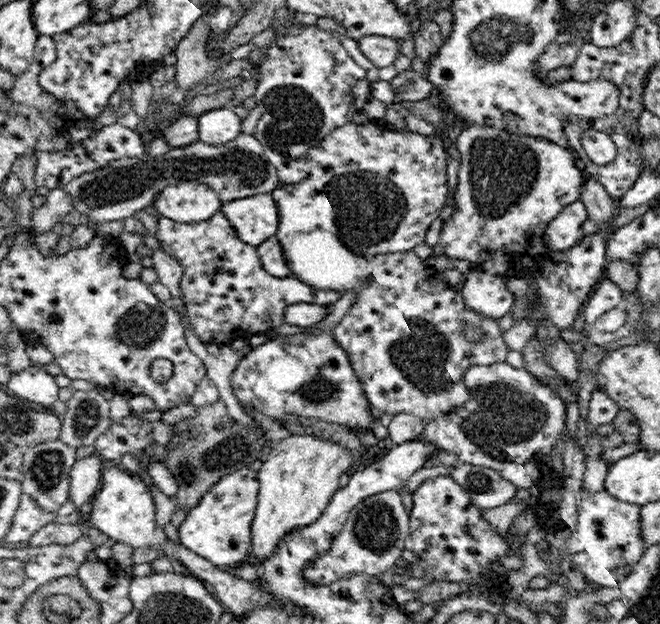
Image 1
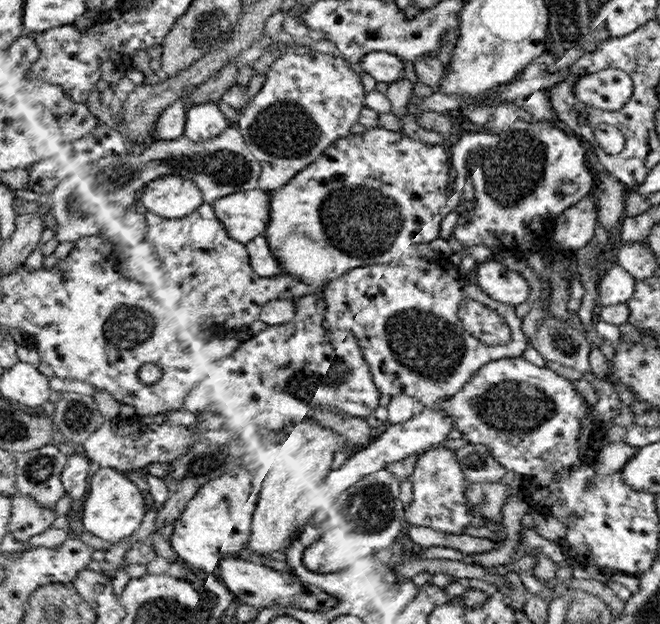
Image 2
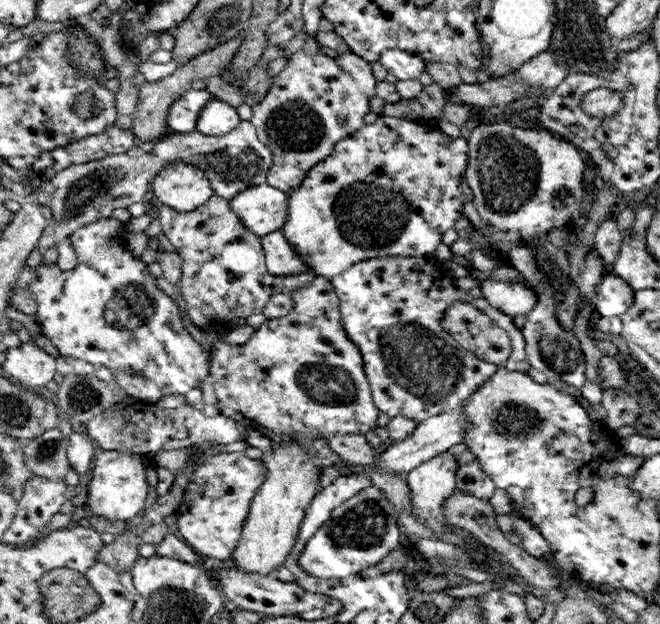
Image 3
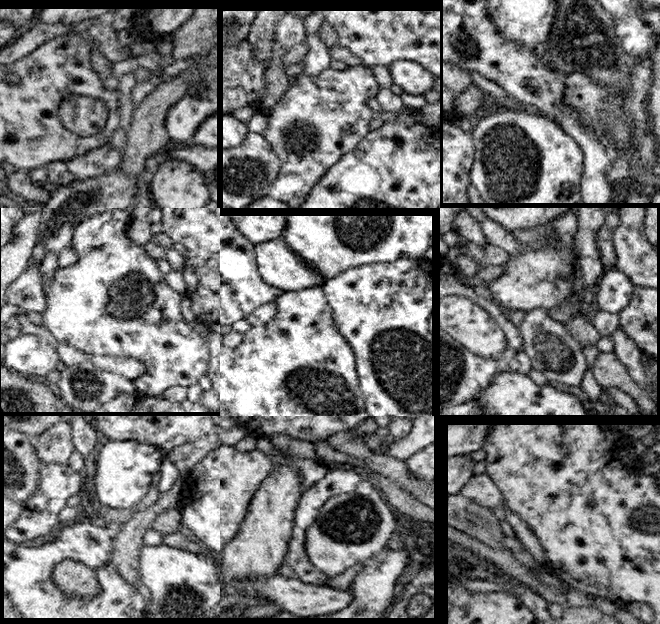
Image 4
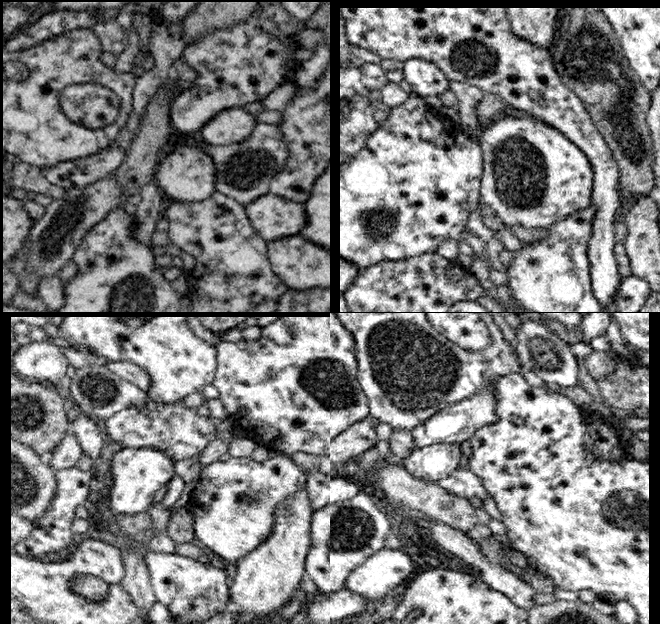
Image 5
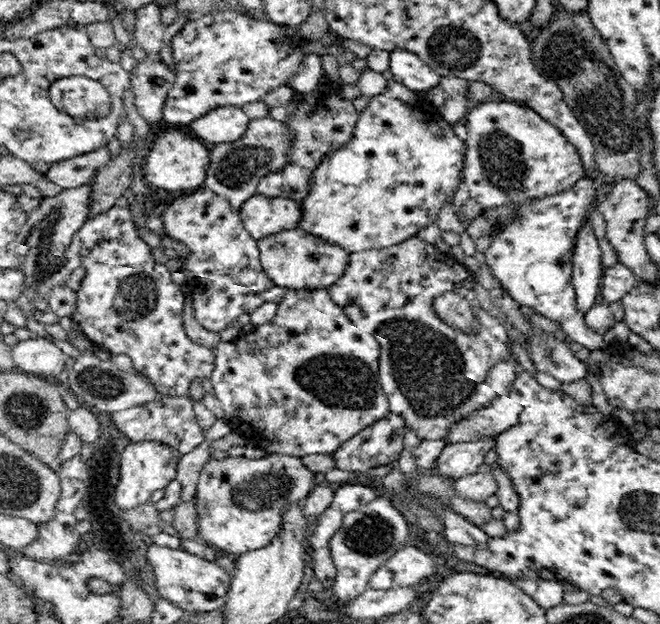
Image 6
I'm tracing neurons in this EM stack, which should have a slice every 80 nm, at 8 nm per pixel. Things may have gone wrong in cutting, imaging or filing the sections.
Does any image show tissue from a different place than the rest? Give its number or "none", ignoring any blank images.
none

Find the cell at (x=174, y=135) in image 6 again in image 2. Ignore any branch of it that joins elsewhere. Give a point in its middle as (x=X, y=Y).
(x=173, y=197)

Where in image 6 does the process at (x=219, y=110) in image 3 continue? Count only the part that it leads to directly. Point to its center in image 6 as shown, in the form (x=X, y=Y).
(x=228, y=124)

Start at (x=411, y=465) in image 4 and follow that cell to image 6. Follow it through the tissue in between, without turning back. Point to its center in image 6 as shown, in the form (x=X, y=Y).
(x=457, y=461)

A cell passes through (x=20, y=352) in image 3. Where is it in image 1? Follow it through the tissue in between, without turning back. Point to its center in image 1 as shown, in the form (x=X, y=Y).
(x=34, y=385)

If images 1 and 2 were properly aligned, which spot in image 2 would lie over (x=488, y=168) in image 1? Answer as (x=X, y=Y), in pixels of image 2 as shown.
(x=498, y=163)

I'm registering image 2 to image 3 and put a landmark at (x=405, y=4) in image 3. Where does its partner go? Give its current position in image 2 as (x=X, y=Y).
(x=395, y=10)

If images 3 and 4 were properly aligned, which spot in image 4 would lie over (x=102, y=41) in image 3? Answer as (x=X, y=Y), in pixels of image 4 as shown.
(x=99, y=50)

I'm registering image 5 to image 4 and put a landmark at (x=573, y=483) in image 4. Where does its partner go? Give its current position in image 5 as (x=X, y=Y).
(x=555, y=475)

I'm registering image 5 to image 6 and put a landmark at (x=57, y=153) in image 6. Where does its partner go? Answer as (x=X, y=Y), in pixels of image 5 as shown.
(x=68, y=158)

